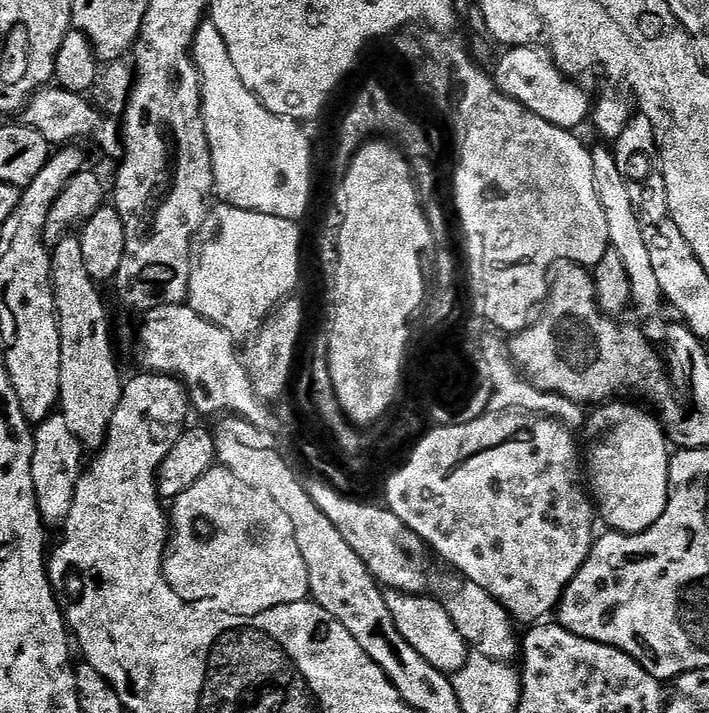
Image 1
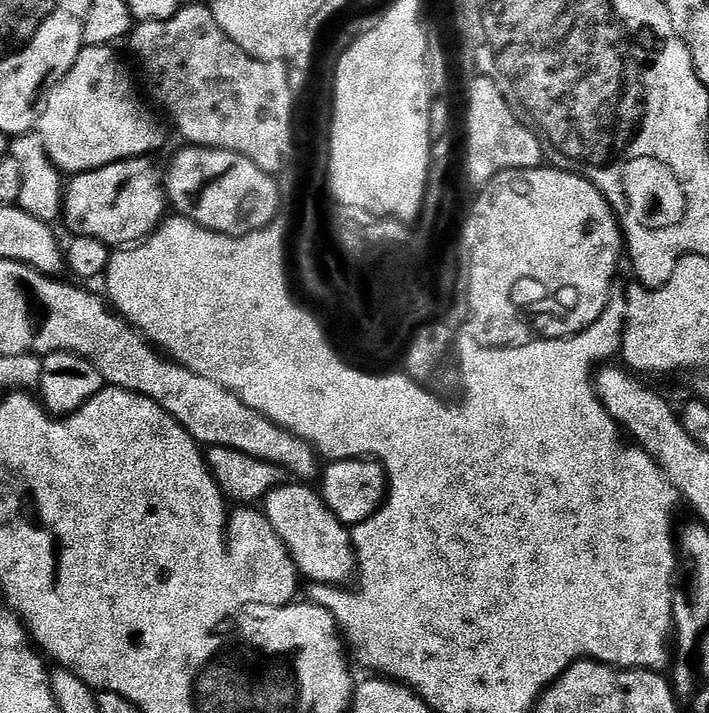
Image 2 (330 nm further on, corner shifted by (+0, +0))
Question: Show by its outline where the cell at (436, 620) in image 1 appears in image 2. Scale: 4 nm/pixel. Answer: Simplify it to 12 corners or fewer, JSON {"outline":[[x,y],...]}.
{"outline":[[304,482],[262,500],[268,525],[312,584],[344,586],[350,532]]}

